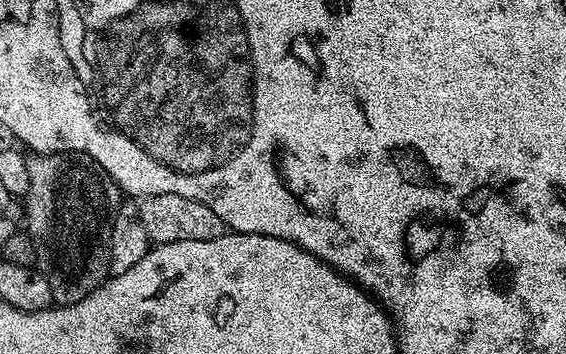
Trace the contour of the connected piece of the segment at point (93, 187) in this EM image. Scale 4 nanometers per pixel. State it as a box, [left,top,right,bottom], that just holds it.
[25,152,121,305]

